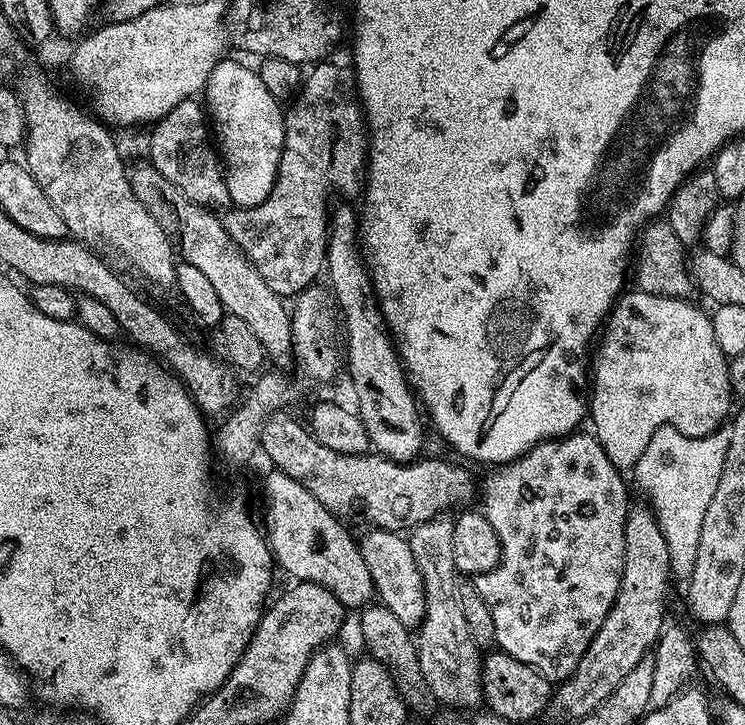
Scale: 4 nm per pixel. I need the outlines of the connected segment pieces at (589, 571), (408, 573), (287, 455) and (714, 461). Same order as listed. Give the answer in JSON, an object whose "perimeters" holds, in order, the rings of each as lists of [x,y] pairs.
{"perimeters":[[[[577,430],[570,436],[561,436],[555,440],[545,440],[542,444],[534,445],[524,456],[516,460],[510,460],[506,464],[499,465],[495,469],[492,481],[488,484],[488,501],[482,505],[482,511],[494,526],[500,536],[500,544],[504,547],[504,554],[498,567],[489,572],[481,572],[475,577],[477,594],[484,599],[486,606],[490,606],[490,614],[494,618],[494,634],[499,651],[510,654],[519,661],[534,666],[549,682],[564,680],[573,675],[578,662],[586,654],[592,639],[598,634],[602,622],[610,614],[610,610],[616,605],[616,595],[620,592],[620,580],[623,578],[624,566],[624,523],[627,521],[630,511],[628,504],[628,492],[624,489],[624,480],[621,469],[615,468],[606,458],[606,450],[597,442],[595,435]]],[[[372,530],[364,541],[359,541],[358,555],[364,561],[366,570],[370,570],[375,595],[380,595],[379,603],[388,608],[390,614],[402,622],[402,626],[410,630],[419,629],[428,614],[428,602],[424,593],[424,578],[412,553],[411,543],[404,536],[396,543],[390,543],[381,538],[380,531]]],[[[284,420],[280,424],[281,430],[271,434],[268,446],[270,464],[302,484],[339,519],[364,516],[377,529],[401,531],[435,519],[442,511],[470,501],[474,494],[471,474],[458,464],[440,458],[400,464],[377,454],[342,455],[322,445],[306,426],[298,428]]],[[[661,424],[654,430],[650,442],[646,442],[642,458],[638,458],[634,469],[636,484],[648,495],[647,503],[652,515],[656,517],[661,536],[666,538],[666,550],[670,550],[673,569],[691,569],[692,561],[696,558],[698,529],[704,524],[704,511],[706,506],[710,506],[710,498],[714,498],[714,490],[718,490],[718,478],[722,478],[722,466],[726,462],[726,450],[729,446],[728,430],[717,430],[708,436],[687,436],[670,424]]]]}

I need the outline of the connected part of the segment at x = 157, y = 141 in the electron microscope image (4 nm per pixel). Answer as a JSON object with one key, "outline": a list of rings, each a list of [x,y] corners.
{"outline":[[[189,98],[178,102],[162,119],[155,121],[151,125],[150,131],[152,131],[152,137],[148,140],[148,152],[152,155],[150,164],[151,167],[157,168],[162,174],[162,178],[170,181],[176,187],[176,190],[191,203],[201,206],[227,205],[229,203],[222,164],[214,151],[213,145],[210,143],[210,128],[206,123],[205,109],[199,99]]]}

